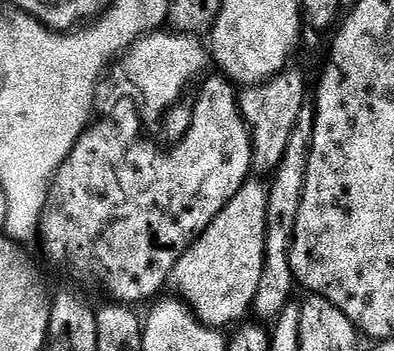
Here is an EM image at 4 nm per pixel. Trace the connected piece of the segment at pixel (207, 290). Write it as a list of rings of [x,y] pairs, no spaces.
[[[249,179],[182,259],[178,259],[171,284],[180,292],[179,300],[202,324],[223,330],[224,325],[235,326],[247,318],[244,316],[250,313],[254,295],[258,295],[258,282],[262,280],[267,226],[268,185]]]

